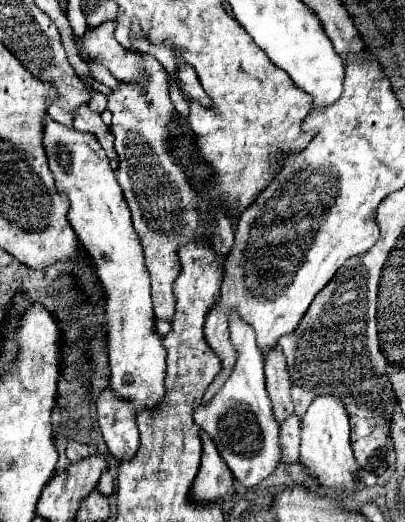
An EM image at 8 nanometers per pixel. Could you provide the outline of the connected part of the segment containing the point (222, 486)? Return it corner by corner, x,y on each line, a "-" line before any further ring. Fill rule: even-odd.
201,433
203,439
203,457
201,457
201,469
195,477
195,489
191,493
191,499
197,503
213,503
213,501
225,501
233,493
233,477
227,465
219,461
219,453
215,453
215,445
211,445
211,439
207,433

